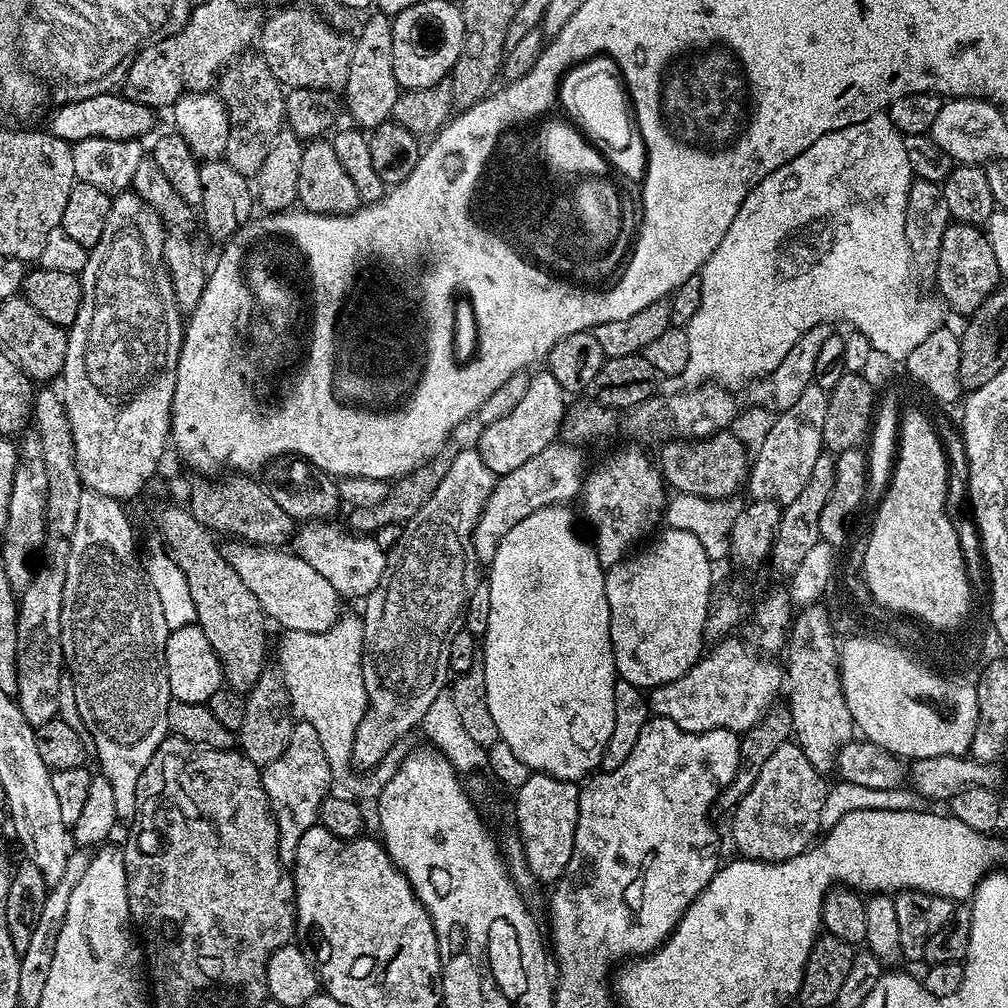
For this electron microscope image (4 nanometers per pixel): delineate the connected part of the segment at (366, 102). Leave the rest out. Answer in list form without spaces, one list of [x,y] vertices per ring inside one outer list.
[[[379,10],[372,14],[365,22],[360,37],[355,37],[350,58],[350,78],[346,78],[346,86],[342,90],[347,115],[348,112],[352,115],[351,123],[361,130],[371,130],[391,120],[394,102],[398,102],[402,91],[398,78],[394,78],[392,21]]]

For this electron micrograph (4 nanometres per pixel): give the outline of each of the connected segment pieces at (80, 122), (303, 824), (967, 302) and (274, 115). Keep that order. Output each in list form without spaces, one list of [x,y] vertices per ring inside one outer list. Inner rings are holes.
[[[100,92],[94,98],[82,98],[82,102],[70,102],[60,108],[51,109],[46,128],[52,135],[69,142],[86,138],[140,140],[155,126],[156,116],[153,109],[139,104],[136,100],[130,100],[123,94]]]
[[[306,722],[294,723],[288,748],[274,762],[262,768],[262,775],[268,806],[272,809],[272,818],[278,830],[280,861],[285,866],[295,865],[298,842],[302,842],[302,834],[306,834],[306,830],[317,827],[320,807],[330,795],[331,788],[328,787],[334,783],[318,730]]]
[[[952,222],[942,237],[942,248],[934,267],[939,299],[948,304],[961,318],[967,318],[990,298],[990,294],[1001,287],[1002,277],[998,270],[998,258],[990,250],[987,235],[977,225]]]
[[[245,54],[229,64],[219,77],[218,88],[219,84],[218,95],[228,110],[230,122],[230,138],[223,159],[238,170],[238,174],[254,178],[262,170],[262,162],[266,162],[270,155],[270,146],[274,146],[281,128],[285,127],[285,85],[274,78],[270,66],[266,66],[259,54]]]

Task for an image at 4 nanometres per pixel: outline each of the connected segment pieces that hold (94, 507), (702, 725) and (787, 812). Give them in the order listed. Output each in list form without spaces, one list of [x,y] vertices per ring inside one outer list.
[[[84,489],[82,492],[81,501],[78,502],[78,518],[77,525],[74,526],[73,536],[70,538],[70,552],[69,552],[69,564],[68,573],[65,578],[65,592],[64,592],[64,608],[61,610],[61,629],[60,629],[60,643],[63,644],[63,656],[64,664],[66,665],[67,671],[72,677],[72,681],[76,684],[74,686],[74,694],[76,695],[76,705],[78,706],[78,714],[80,715],[80,724],[86,729],[87,732],[92,736],[91,747],[96,748],[96,760],[100,763],[98,768],[99,775],[102,775],[110,782],[111,788],[114,793],[114,808],[116,810],[117,821],[124,826],[131,825],[133,818],[136,816],[136,799],[138,798],[138,778],[142,778],[142,770],[146,770],[146,765],[149,764],[150,758],[154,758],[154,750],[158,750],[158,746],[162,741],[169,736],[168,730],[168,705],[172,703],[173,698],[170,694],[170,682],[168,681],[168,671],[166,670],[166,662],[164,661],[164,651],[166,650],[166,642],[168,641],[169,628],[166,626],[166,617],[162,614],[162,602],[158,600],[158,594],[154,592],[154,586],[150,586],[146,575],[145,565],[142,563],[142,556],[136,553],[136,532],[132,529],[132,520],[128,517],[127,507],[123,506],[123,503],[119,500],[112,499],[108,495],[98,494],[97,491]]]
[[[721,639],[714,648],[709,647],[696,661],[696,665],[682,678],[674,678],[674,682],[666,682],[662,686],[651,689],[647,693],[648,706],[652,716],[665,716],[671,724],[687,732],[719,732],[727,730],[743,734],[750,726],[754,726],[777,703],[776,695],[781,695],[786,684],[786,672],[775,664],[775,659],[761,658],[743,639]]]
[[[789,742],[778,746],[770,759],[762,765],[762,771],[746,798],[738,802],[731,813],[732,840],[745,860],[761,860],[767,864],[780,864],[807,852],[821,835],[820,819],[826,806],[829,781],[814,766],[799,744]]]

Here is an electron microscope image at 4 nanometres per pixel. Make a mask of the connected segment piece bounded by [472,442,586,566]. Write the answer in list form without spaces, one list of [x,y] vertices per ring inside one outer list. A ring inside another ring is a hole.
[[[566,442],[551,444],[523,465],[497,479],[472,535],[476,559],[481,565],[491,565],[502,538],[506,538],[506,534],[510,534],[510,530],[514,530],[522,518],[530,518],[535,510],[567,503],[568,499],[575,499],[579,495],[586,467],[581,452],[576,448],[579,447]]]

